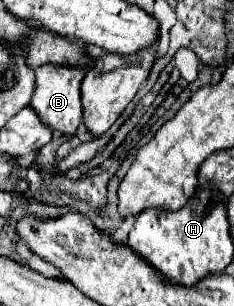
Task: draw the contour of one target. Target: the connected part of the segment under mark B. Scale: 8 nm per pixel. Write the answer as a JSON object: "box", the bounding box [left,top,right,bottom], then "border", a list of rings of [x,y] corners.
{"box":[30,67,86,135],"border":[[[36,67],[36,91],[30,101],[30,107],[40,115],[44,123],[48,123],[54,131],[74,135],[78,125],[82,123],[82,103],[80,103],[80,83],[86,71],[80,67]]]}

